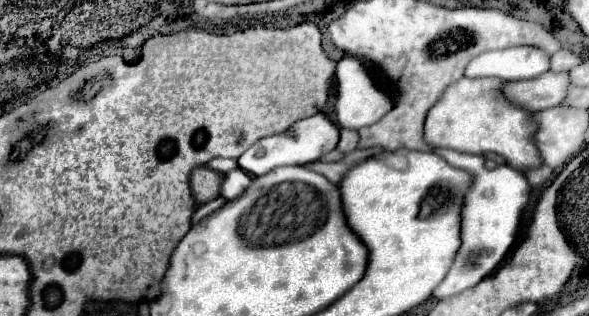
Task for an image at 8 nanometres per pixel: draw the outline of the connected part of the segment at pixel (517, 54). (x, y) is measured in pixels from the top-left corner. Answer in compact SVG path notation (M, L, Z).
M511 46L477 56L465 70L467 78L497 76L505 82L535 78L549 70L549 54L533 46Z

